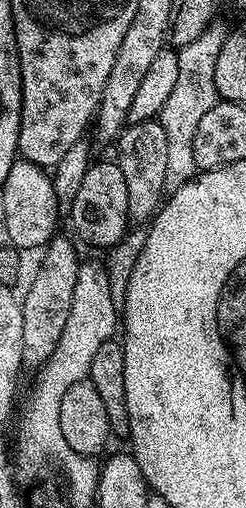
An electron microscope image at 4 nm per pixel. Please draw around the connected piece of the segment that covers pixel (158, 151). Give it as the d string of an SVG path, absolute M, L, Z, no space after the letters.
M158 119L131 123L122 129L116 140L116 162L128 185L128 213L136 224L149 224L164 202L164 169L167 168L167 138Z

